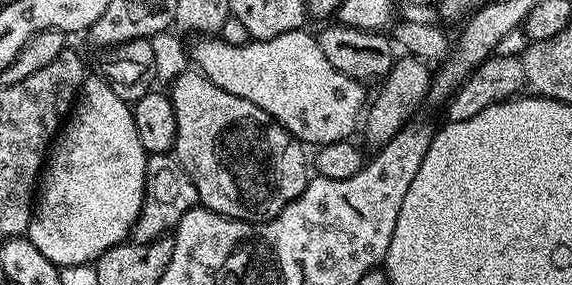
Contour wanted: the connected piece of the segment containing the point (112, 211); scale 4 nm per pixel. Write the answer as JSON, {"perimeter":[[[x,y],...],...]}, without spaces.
{"perimeter":[[[97,74],[87,75],[82,88],[78,91],[78,98],[75,100],[73,108],[70,109],[68,119],[63,123],[56,139],[53,141],[52,151],[47,155],[40,173],[40,183],[36,188],[36,203],[32,208],[28,229],[28,239],[32,242],[32,246],[36,246],[36,250],[40,250],[40,254],[44,254],[44,258],[48,258],[52,263],[57,264],[59,269],[64,269],[77,264],[93,265],[98,256],[104,254],[104,250],[123,243],[129,237],[130,228],[134,225],[139,214],[139,208],[142,205],[144,186],[146,185],[147,159],[148,153],[144,150],[144,146],[140,146],[140,137],[136,135],[136,122],[134,121],[131,105],[124,98],[120,98],[120,94],[116,94],[116,90],[112,90],[112,86],[108,86],[108,82],[104,82],[101,76]]]}

